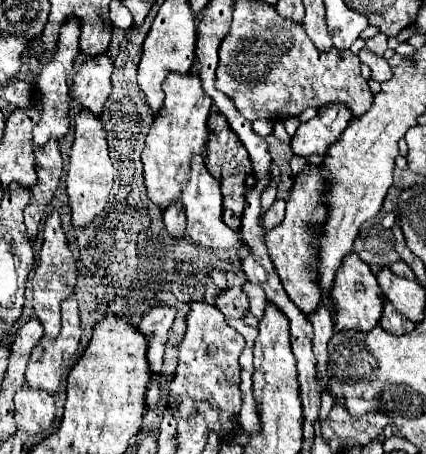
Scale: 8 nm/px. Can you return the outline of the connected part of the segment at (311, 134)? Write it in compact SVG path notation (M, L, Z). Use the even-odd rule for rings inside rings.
M339 106L339 116L335 118L335 122L331 126L327 126L321 122L323 112L325 112L325 108L319 110L319 116L315 116L309 122L303 122L297 128L297 132L293 134L293 140L291 140L293 154L305 156L305 158L309 158L313 154L323 156L329 150L329 146L341 138L343 130L347 128L347 124L353 118L351 110L347 110L347 106Z

